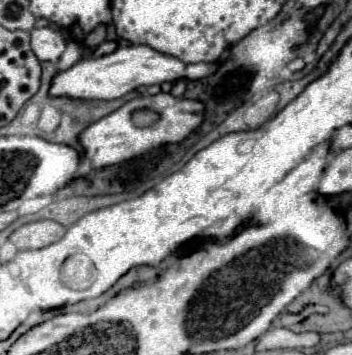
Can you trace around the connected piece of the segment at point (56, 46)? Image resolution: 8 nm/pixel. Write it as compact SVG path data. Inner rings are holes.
M55 27L31 29L31 49L39 61L55 63L65 49L65 39Z

